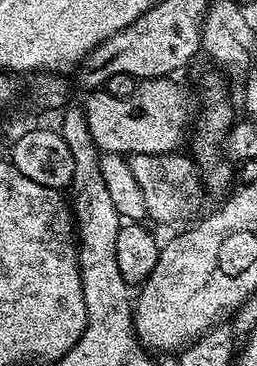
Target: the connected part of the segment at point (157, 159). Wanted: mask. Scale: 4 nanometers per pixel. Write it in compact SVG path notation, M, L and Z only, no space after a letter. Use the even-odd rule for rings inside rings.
M132 154L127 158L129 168L133 168L133 176L145 195L147 218L150 221L186 223L200 213L199 205L203 202L205 187L198 166L184 154Z

